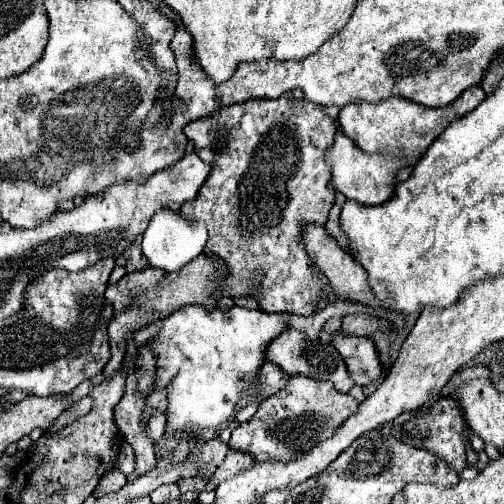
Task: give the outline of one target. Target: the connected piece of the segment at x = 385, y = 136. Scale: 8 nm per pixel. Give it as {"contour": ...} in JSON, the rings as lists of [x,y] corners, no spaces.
{"contour":[[[471,86],[467,92],[463,92],[455,102],[443,108],[427,108],[421,104],[415,104],[411,100],[393,96],[389,100],[383,100],[379,104],[369,102],[357,102],[347,104],[341,108],[339,124],[341,130],[367,154],[405,154],[407,158],[421,158],[429,144],[455,120],[471,110],[475,110],[483,100],[485,92],[481,86]]]}

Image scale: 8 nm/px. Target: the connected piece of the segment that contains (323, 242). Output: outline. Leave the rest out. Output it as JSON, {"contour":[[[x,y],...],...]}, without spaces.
{"contour":[[[305,224],[303,230],[305,230],[305,232],[301,232],[301,236],[303,236],[303,248],[305,248],[305,252],[315,260],[315,266],[329,278],[331,288],[333,288],[335,292],[341,292],[343,296],[349,296],[351,300],[355,300],[355,302],[359,302],[359,304],[365,304],[365,306],[369,306],[369,308],[379,310],[381,304],[373,298],[373,294],[371,294],[371,290],[369,290],[365,270],[337,244],[337,240],[335,240],[333,236],[327,234],[325,226],[321,226],[321,224]]]}

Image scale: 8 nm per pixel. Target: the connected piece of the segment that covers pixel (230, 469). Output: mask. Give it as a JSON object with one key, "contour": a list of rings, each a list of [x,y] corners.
{"contour":[[[229,450],[229,454],[227,454],[225,462],[215,470],[215,474],[213,474],[213,476],[215,476],[215,478],[219,478],[219,480],[227,480],[229,476],[235,476],[237,472],[241,472],[241,470],[249,468],[251,464],[253,464],[253,458],[251,458],[249,454]]]}

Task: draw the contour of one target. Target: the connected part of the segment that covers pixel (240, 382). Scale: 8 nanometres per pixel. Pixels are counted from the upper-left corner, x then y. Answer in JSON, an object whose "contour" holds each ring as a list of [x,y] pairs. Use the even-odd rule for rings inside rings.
{"contour":[[[189,304],[181,310],[175,310],[173,316],[161,320],[159,332],[149,340],[155,356],[157,356],[157,388],[167,390],[167,432],[177,436],[181,432],[189,432],[195,426],[201,428],[219,428],[229,416],[235,412],[239,398],[245,388],[253,388],[257,384],[257,372],[265,364],[265,350],[273,338],[277,338],[287,328],[287,314],[269,314],[263,310],[247,310],[233,306],[231,310],[205,308],[201,304]]]}

